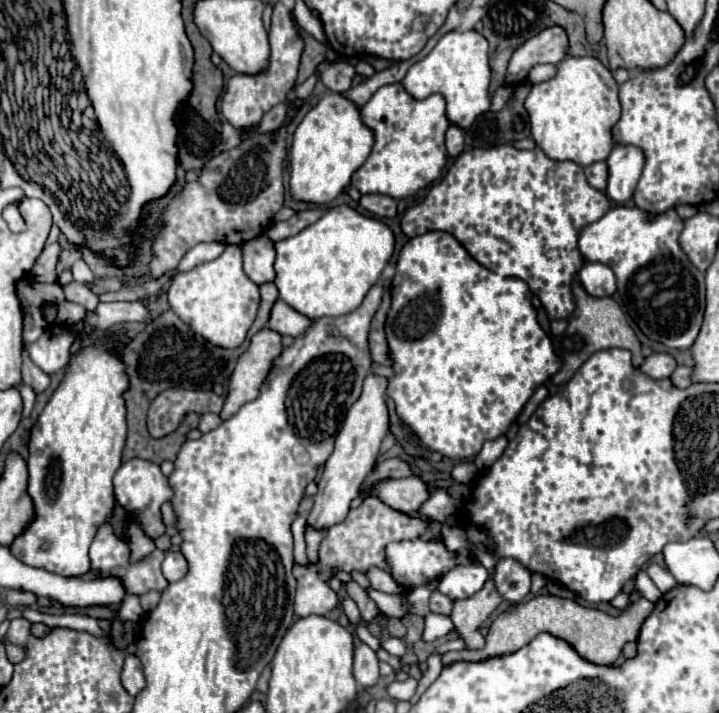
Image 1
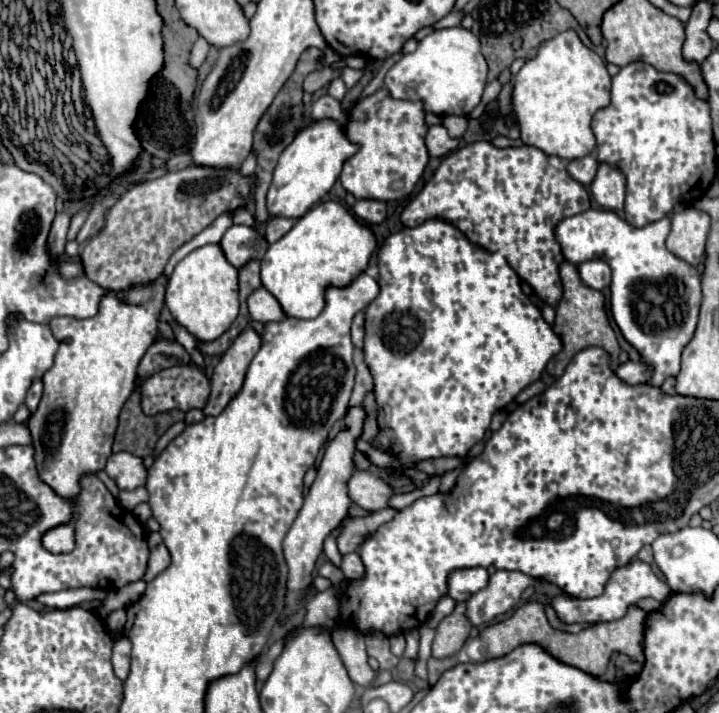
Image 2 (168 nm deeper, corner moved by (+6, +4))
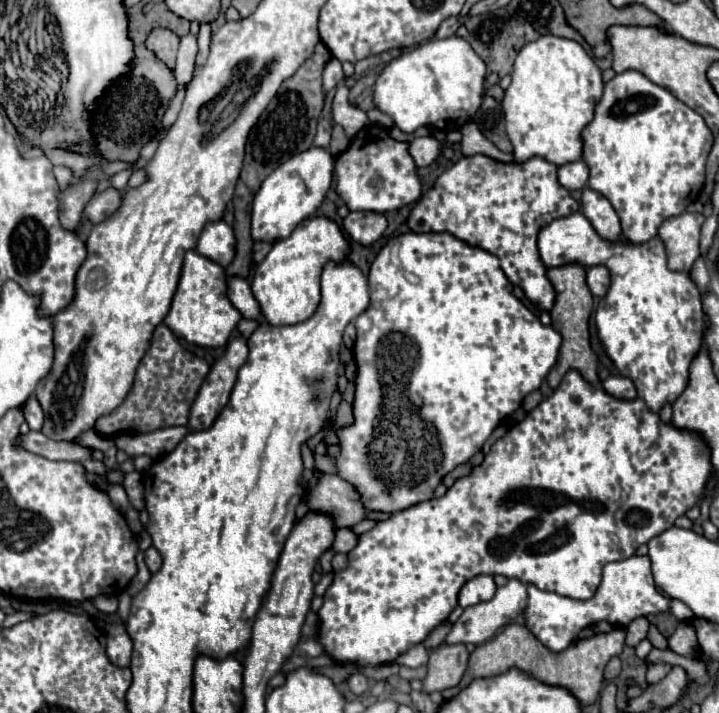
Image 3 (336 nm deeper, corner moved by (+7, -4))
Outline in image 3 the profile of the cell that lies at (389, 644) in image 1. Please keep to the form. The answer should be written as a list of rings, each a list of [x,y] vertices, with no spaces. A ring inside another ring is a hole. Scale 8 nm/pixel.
[[[417,644],[417,646],[411,646],[411,650],[399,654],[399,658],[395,660],[399,666],[409,666],[409,668],[417,668],[417,666],[423,666],[429,658],[429,650],[423,646],[423,644]]]

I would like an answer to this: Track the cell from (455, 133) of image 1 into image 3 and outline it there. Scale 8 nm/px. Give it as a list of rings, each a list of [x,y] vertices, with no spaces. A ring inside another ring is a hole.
[[[433,136],[415,138],[409,146],[409,152],[411,152],[417,166],[431,166],[441,152],[441,142]]]

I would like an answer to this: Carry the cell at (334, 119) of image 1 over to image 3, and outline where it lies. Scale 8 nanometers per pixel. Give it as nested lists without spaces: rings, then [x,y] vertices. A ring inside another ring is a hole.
[[[311,146],[311,150],[305,150],[303,154],[295,154],[295,158],[275,168],[263,180],[253,200],[253,212],[251,212],[253,238],[269,240],[269,242],[287,238],[301,220],[309,218],[321,206],[333,180],[333,166],[335,166],[335,158],[327,148]]]

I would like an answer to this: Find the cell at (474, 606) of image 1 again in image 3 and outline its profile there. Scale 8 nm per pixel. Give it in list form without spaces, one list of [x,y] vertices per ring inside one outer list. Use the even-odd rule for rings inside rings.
[[[441,644],[429,654],[427,662],[427,678],[423,680],[423,692],[439,692],[443,688],[451,688],[459,684],[465,668],[467,668],[469,652],[465,644]]]

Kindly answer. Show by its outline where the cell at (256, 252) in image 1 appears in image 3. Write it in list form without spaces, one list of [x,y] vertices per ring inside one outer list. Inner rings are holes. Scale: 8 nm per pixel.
[[[223,220],[207,224],[197,242],[197,252],[227,268],[231,264],[231,258],[235,258],[235,236],[231,226]]]

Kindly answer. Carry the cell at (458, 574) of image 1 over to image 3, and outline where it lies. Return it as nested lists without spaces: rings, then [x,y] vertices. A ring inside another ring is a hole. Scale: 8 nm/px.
[[[475,576],[469,582],[465,582],[465,586],[459,592],[459,606],[467,608],[473,604],[479,604],[483,600],[491,600],[495,596],[495,582],[493,576]]]

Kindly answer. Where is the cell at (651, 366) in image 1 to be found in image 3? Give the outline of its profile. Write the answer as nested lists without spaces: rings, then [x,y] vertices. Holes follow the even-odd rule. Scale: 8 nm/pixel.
[[[609,376],[603,382],[603,388],[605,388],[605,392],[609,392],[611,396],[621,398],[621,400],[633,400],[633,398],[637,398],[635,384],[631,382],[631,378],[625,378],[625,376]]]

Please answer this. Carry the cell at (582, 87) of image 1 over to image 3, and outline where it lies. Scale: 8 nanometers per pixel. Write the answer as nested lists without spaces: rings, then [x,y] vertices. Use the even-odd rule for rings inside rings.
[[[543,36],[525,44],[515,58],[511,84],[501,102],[515,162],[525,162],[533,156],[541,156],[557,166],[581,160],[581,132],[593,118],[603,86],[601,70],[575,40]]]

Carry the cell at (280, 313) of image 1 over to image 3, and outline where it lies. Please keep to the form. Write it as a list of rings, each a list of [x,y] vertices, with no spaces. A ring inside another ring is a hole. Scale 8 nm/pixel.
[[[229,278],[229,300],[231,304],[249,320],[259,320],[263,314],[259,314],[259,302],[255,302],[255,296],[251,294],[251,286],[245,278]]]

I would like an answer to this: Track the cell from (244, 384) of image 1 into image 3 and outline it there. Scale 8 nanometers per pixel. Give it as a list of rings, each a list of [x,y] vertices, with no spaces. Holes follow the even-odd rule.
[[[239,336],[233,342],[229,342],[223,358],[215,362],[197,394],[197,400],[193,402],[187,424],[189,430],[207,430],[215,422],[223,406],[229,402],[231,390],[237,380],[237,372],[243,366],[243,362],[247,362],[247,358],[249,348],[245,338]]]

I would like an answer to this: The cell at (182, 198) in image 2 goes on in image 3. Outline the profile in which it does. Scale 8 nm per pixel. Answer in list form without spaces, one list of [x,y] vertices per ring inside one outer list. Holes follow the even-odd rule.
[[[107,188],[101,194],[95,194],[89,204],[85,206],[85,218],[91,220],[93,224],[99,224],[107,218],[111,218],[111,214],[115,214],[115,210],[119,210],[119,198],[123,198],[121,190],[115,188]]]

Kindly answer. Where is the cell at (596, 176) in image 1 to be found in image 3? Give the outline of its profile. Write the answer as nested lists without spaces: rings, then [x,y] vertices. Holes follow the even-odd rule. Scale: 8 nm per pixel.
[[[583,160],[563,164],[559,166],[559,184],[567,190],[581,190],[587,184],[587,166],[583,166]]]

